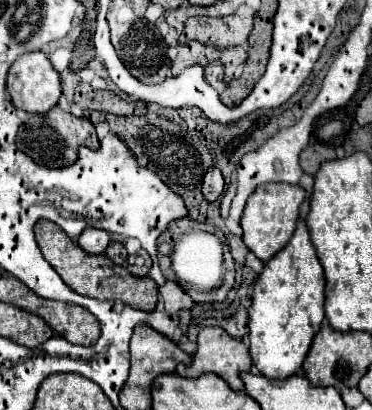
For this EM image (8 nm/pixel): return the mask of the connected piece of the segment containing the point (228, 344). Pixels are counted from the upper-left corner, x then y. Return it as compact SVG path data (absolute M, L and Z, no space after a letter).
M205 326L199 330L199 346L193 356L193 362L179 364L177 374L181 376L199 376L205 372L219 374L233 390L241 390L243 382L239 378L239 372L251 370L251 358L249 348L229 336L219 326Z

